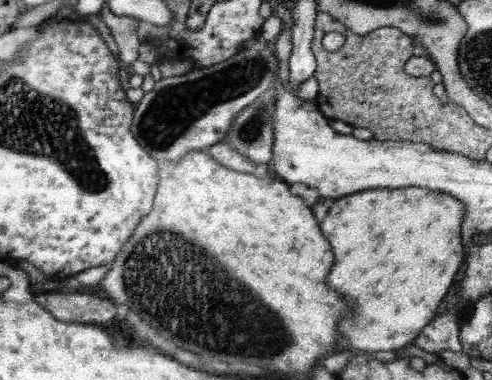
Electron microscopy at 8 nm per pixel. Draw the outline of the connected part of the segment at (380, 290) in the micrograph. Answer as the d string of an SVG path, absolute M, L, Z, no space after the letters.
M402 187L402 188L371 188L364 191L355 192L348 196L342 196L328 212L328 216L320 222L322 234L326 236L326 240L332 244L334 250L334 266L332 272L328 276L328 284L332 288L336 288L336 292L344 294L348 300L356 302L356 330L350 330L348 320L340 322L340 332L344 336L344 340L348 340L348 348L354 348L355 353L364 352L366 350L369 355L378 350L394 350L406 346L410 340L414 340L420 334L420 331L434 319L436 310L442 302L442 298L446 296L446 292L450 290L454 278L457 278L458 270L462 269L466 264L465 246L463 245L463 238L461 237L461 229L463 228L464 215L466 215L466 208L464 204L460 203L456 197L451 194L430 190L429 188L420 187Z

